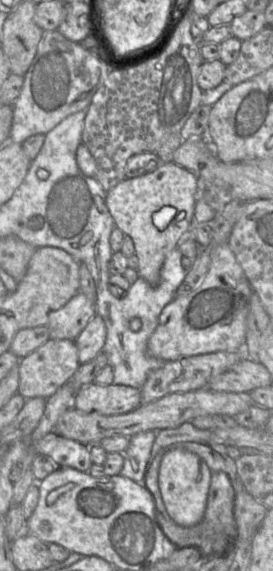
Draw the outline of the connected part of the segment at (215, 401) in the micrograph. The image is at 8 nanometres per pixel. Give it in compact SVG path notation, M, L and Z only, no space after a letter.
M203 388L188 392L171 393L148 404L141 404L130 412L118 415L107 416L97 412L81 411L72 407L60 416L54 431L65 438L90 447L94 444L100 444L100 441L107 437L118 435L131 437L145 431L157 432L163 429L176 428L184 422L190 422L200 416L222 414L234 417L251 405L253 405L253 401L249 393L213 391Z

